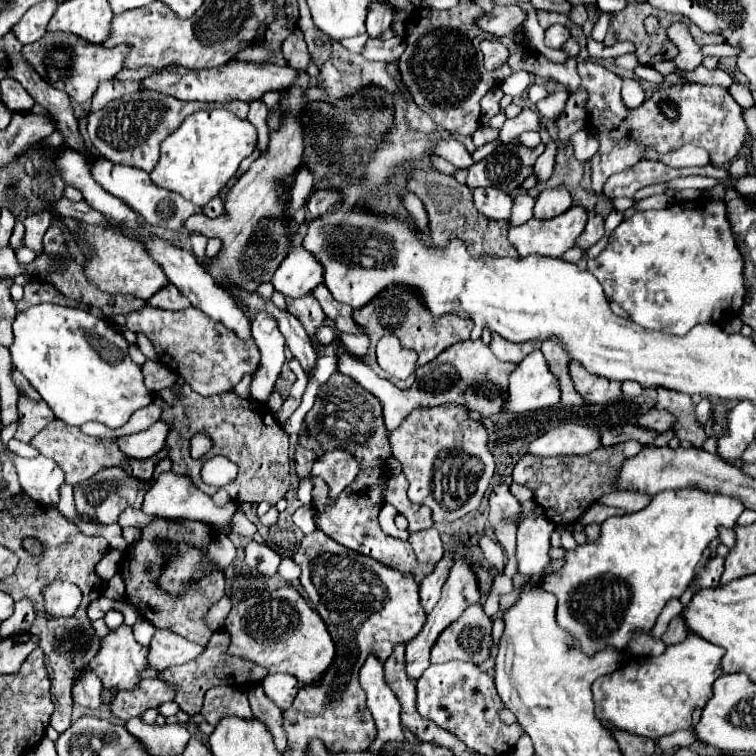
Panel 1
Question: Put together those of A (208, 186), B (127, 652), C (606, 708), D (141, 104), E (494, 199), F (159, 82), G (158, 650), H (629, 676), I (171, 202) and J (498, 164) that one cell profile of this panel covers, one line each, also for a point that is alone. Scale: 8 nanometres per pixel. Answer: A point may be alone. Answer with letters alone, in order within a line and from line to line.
A
B
C H
D
E
F
G
I
J

